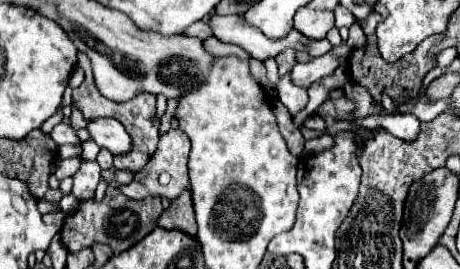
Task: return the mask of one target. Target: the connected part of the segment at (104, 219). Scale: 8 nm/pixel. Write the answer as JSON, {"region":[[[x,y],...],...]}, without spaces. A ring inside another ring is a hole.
{"region":[[[108,187],[106,197],[102,201],[82,201],[80,207],[66,219],[62,227],[62,243],[68,251],[80,251],[90,247],[92,243],[108,243],[114,253],[132,247],[144,235],[148,235],[156,225],[162,213],[160,197],[146,197],[146,199],[130,199],[120,193],[118,187]]]}

